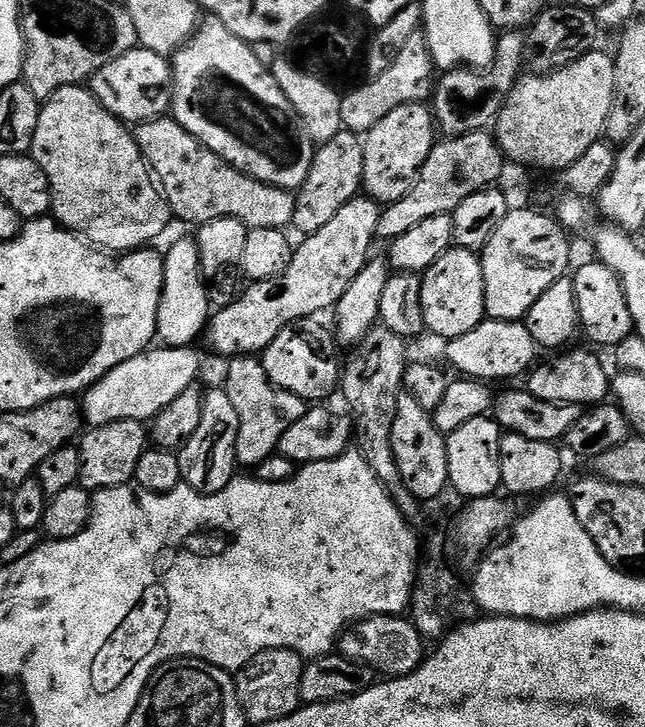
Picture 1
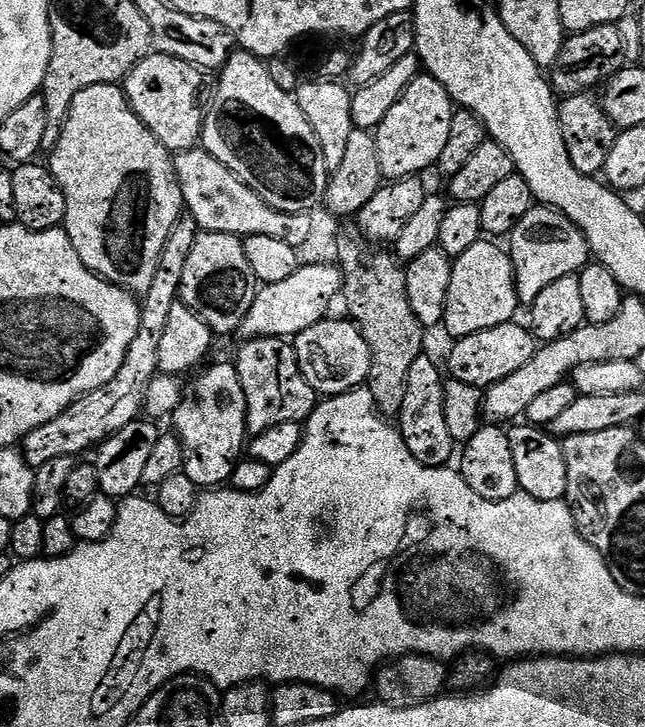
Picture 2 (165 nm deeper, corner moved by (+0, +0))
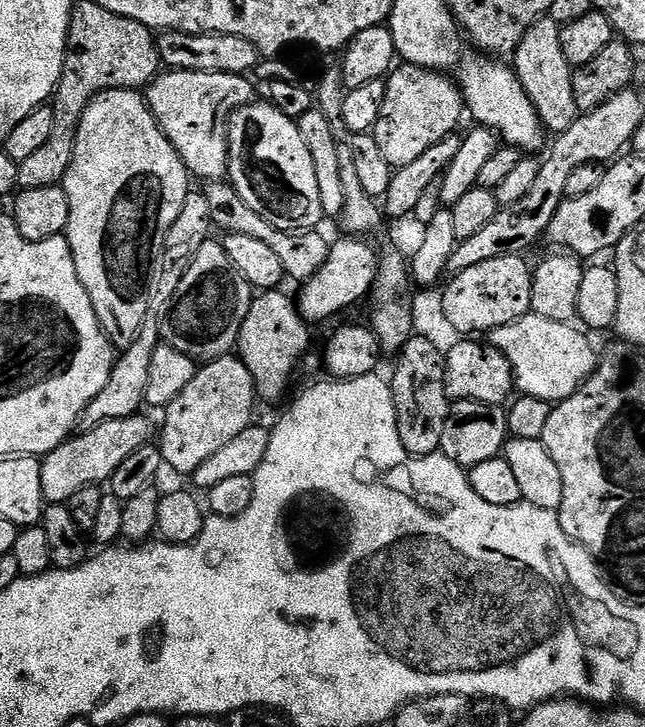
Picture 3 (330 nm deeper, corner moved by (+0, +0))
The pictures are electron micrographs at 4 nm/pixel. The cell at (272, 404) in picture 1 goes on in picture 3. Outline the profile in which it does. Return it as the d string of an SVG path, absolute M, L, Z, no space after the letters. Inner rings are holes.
M264 290L261 291L259 294L253 295L252 305L250 306L250 310L246 314L246 322L242 322L240 337L236 340L236 348L238 349L240 361L244 363L244 365L246 366L246 370L250 370L250 378L254 378L254 386L256 387L257 397L259 397L259 399L263 401L263 403L265 400L265 402L268 404L276 404L279 402L280 399L283 398L284 391L287 390L288 383L291 382L292 375L294 375L296 372L296 364L298 368L298 365L301 363L301 361L303 361L304 357L309 355L310 348L308 348L308 343L311 342L312 336L310 333L308 333L307 327L309 328L309 325L306 323L304 317L301 316L298 311L297 301L293 299L293 297L291 300L291 298L288 297L286 293L284 293L284 290Z

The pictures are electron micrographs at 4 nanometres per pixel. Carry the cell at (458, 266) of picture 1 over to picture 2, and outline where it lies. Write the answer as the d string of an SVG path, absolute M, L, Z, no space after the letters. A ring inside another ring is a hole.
M481 238L466 250L466 254L455 257L442 325L443 331L448 331L452 338L478 334L494 326L511 324L517 319L516 308L521 307L521 302L516 293L512 257L496 244L499 243Z

